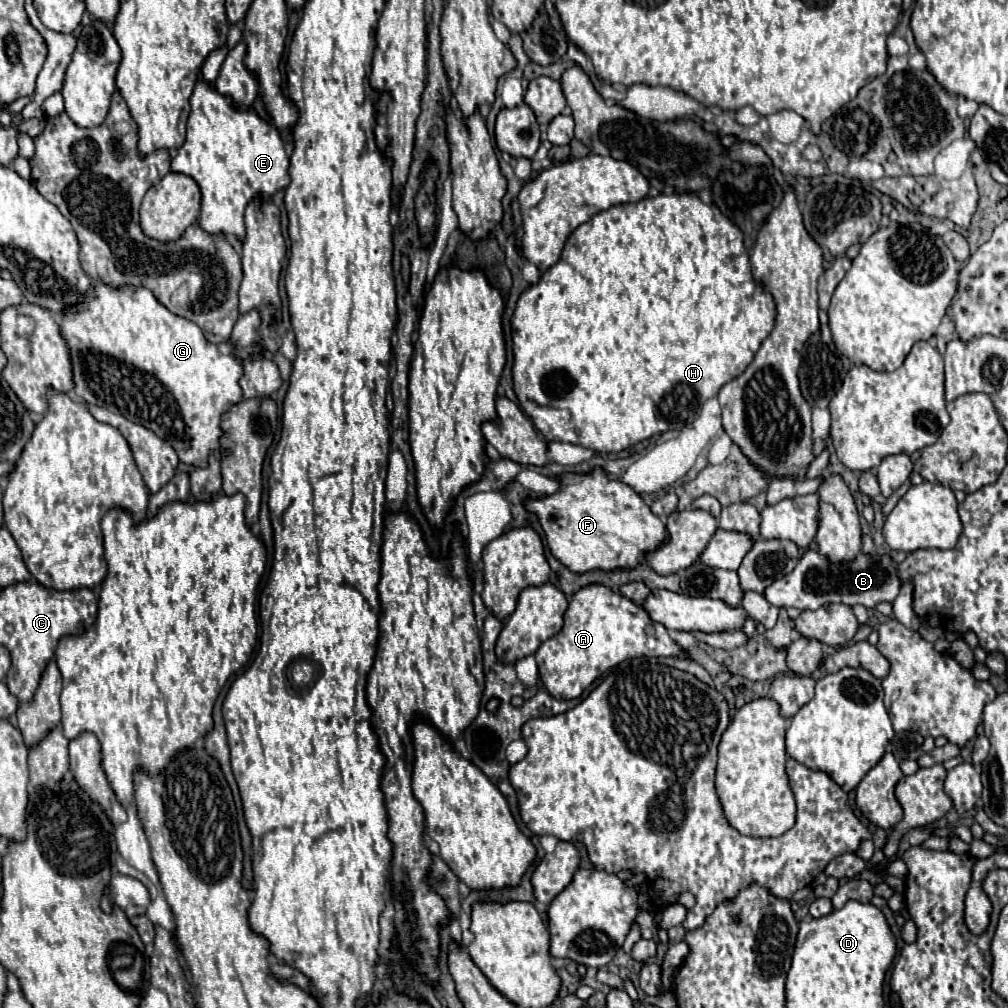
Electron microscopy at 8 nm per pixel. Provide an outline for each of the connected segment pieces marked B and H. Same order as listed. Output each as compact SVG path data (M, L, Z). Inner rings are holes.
M808 549L792 573L784 575L784 579L776 579L776 583L764 589L764 599L776 607L796 607L800 611L818 609L828 603L860 603L864 607L874 609L874 605L880 601L892 603L898 591L900 581L896 577L896 563L888 555L872 557L860 553L850 563L832 563L818 551Z
M662 193L652 199L616 205L608 211L600 211L590 221L574 229L564 245L560 261L546 269L538 283L522 291L510 321L514 343L514 393L522 409L546 441L572 443L592 449L596 453L618 453L648 437L690 425L700 415L702 405L708 399L716 397L724 383L744 373L762 341L770 335L774 327L774 317L776 311L770 293L760 289L758 283L752 279L748 251L742 243L742 231L728 217L724 217L716 205L706 205L700 201L698 195L690 193Z

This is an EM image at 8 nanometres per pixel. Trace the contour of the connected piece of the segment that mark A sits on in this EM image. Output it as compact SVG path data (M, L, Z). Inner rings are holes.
M592 583L586 585L582 589L578 589L570 601L568 601L568 609L564 611L564 627L558 635L546 639L538 651L536 651L536 663L538 663L538 671L540 671L540 679L544 683L544 687L548 689L548 693L554 699L576 699L582 695L582 691L606 669L632 659L632 657L674 657L674 655L682 655L682 647L668 635L666 627L662 623L656 623L648 617L648 613L636 605L634 601L630 601L628 597L620 595L618 591L600 585L600 583Z

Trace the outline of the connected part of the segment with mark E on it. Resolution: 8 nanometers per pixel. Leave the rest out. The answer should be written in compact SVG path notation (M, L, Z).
M204 79L196 81L196 87L190 95L190 117L186 125L186 141L184 145L176 151L172 159L172 171L190 175L202 191L202 209L200 209L200 219L198 223L202 229L208 233L232 233L236 239L244 239L246 227L244 227L244 209L248 201L256 195L272 197L274 191L284 189L288 185L288 155L284 141L280 137L280 131L258 117L258 113L252 107L236 107L234 101L228 95L220 95L210 83Z

